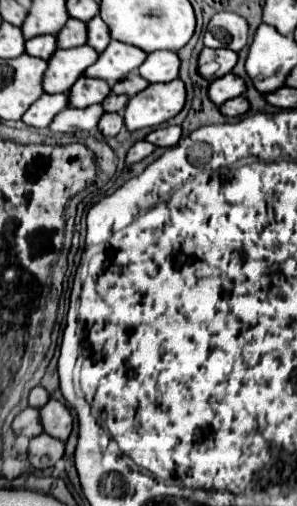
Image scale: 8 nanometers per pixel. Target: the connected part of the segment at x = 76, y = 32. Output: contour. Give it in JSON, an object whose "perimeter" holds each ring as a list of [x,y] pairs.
{"perimeter":[[[69,19],[67,25],[61,29],[61,33],[57,35],[59,47],[67,49],[67,47],[79,47],[87,43],[87,29],[85,29],[85,21],[77,21],[77,19]]]}

